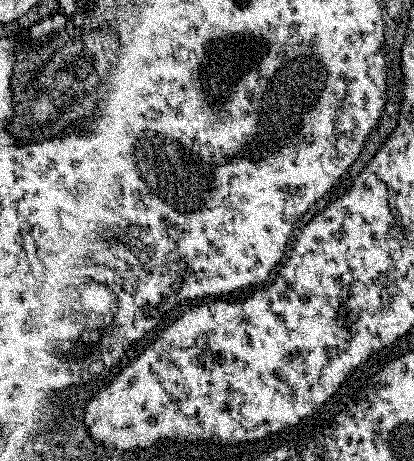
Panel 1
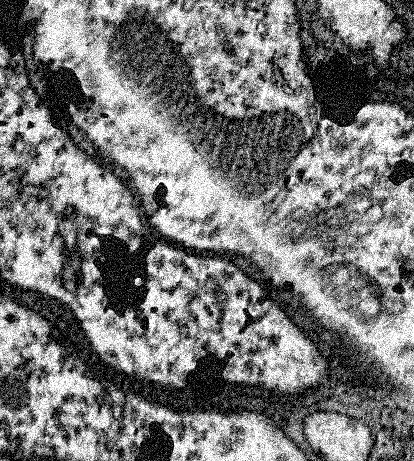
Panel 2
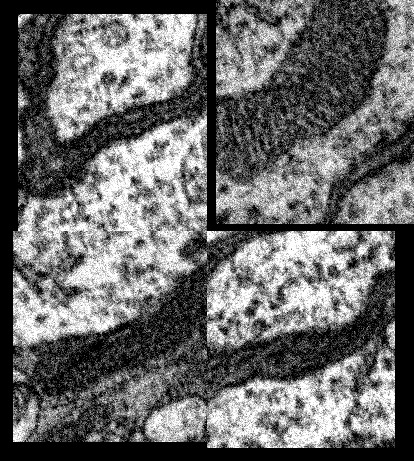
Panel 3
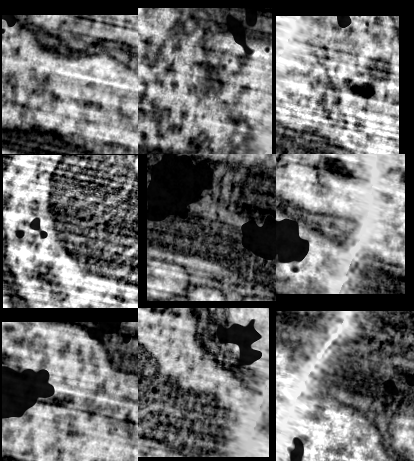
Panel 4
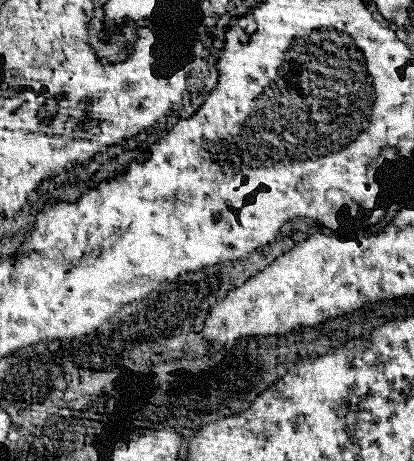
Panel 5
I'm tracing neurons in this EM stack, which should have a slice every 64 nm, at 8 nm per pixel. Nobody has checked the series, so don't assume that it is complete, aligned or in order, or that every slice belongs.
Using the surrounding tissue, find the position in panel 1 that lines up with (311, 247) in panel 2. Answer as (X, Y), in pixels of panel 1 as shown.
(127, 273)

